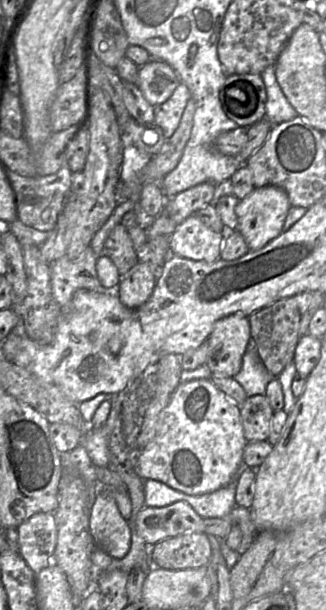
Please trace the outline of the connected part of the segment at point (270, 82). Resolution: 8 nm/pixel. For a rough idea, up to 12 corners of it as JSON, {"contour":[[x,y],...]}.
{"contour":[[274,66],[260,75],[272,126],[297,117],[277,82]]}

